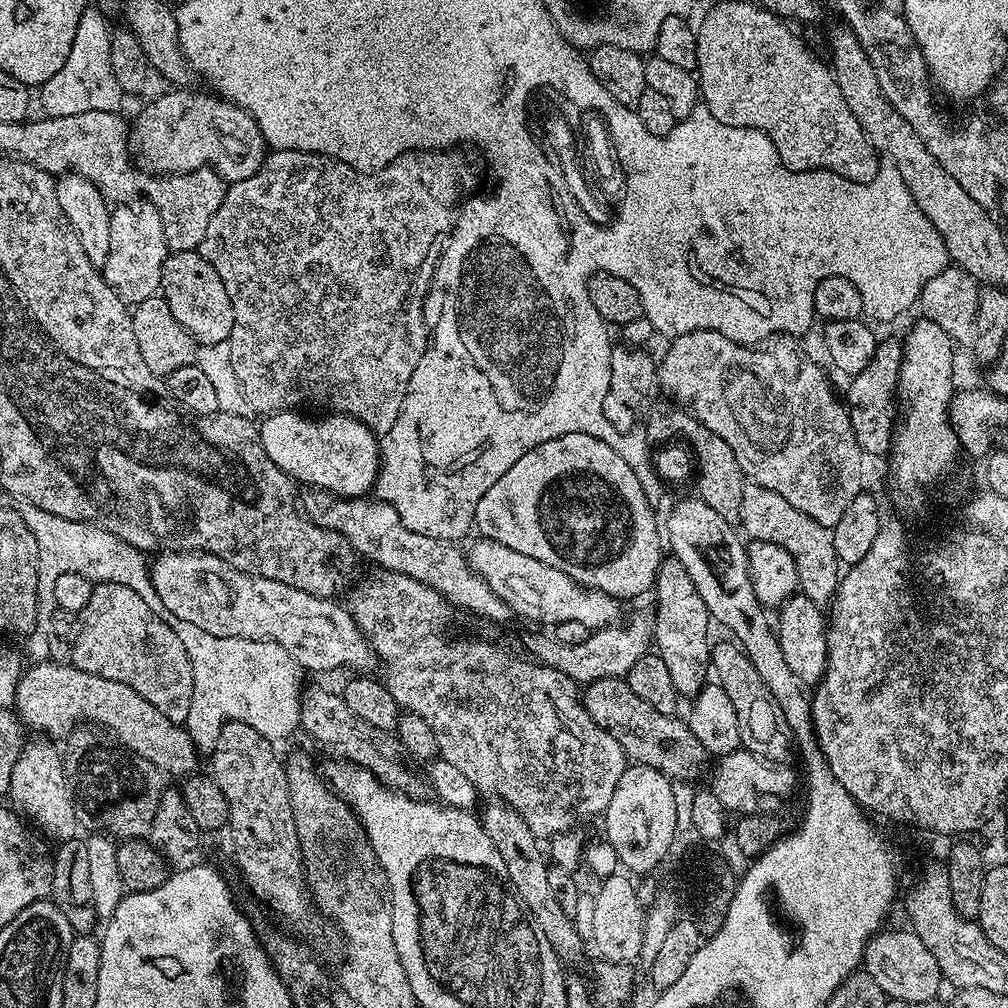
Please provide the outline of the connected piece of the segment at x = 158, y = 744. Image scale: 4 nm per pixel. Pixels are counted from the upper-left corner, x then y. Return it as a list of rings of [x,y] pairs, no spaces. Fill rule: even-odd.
[[[45,659],[45,664],[23,669],[16,687],[14,711],[24,721],[25,729],[43,734],[48,738],[67,737],[75,733],[79,724],[89,720],[109,728],[127,751],[135,756],[146,758],[146,762],[159,768],[169,777],[187,777],[197,771],[201,753],[193,742],[184,724],[175,724],[162,714],[151,702],[146,702],[138,690],[126,686],[126,682],[114,682],[98,674],[90,674],[75,664],[57,664],[55,660]]]

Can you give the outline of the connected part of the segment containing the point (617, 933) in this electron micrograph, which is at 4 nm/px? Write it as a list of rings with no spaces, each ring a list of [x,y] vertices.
[[[617,870],[612,875],[603,877],[599,881],[600,889],[595,889],[594,926],[590,944],[591,947],[596,947],[600,960],[631,965],[632,960],[641,959],[646,904],[640,899],[637,885],[632,885],[632,881],[634,880],[631,875]]]

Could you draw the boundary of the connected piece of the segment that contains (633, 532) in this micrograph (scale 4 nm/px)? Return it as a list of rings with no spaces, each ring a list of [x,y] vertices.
[[[562,434],[550,442],[542,442],[538,446],[534,446],[534,450],[522,454],[522,458],[518,458],[518,462],[514,462],[514,466],[510,466],[510,470],[506,470],[506,474],[502,474],[502,478],[498,478],[498,482],[494,482],[494,486],[490,486],[490,490],[486,490],[486,494],[482,494],[482,502],[478,502],[476,511],[475,527],[481,528],[484,531],[481,533],[487,539],[502,542],[502,546],[510,546],[510,550],[518,550],[518,554],[530,554],[530,558],[538,558],[538,562],[546,562],[546,566],[554,566],[554,570],[562,570],[562,574],[566,574],[571,580],[581,584],[583,588],[612,596],[621,602],[627,602],[627,600],[634,599],[635,596],[642,595],[647,588],[649,591],[655,585],[656,571],[660,569],[662,532],[661,529],[660,532],[656,529],[656,516],[652,512],[655,512],[654,506],[642,494],[642,486],[639,485],[634,470],[630,470],[630,466],[626,466],[622,454],[618,454],[609,444],[590,434]]]

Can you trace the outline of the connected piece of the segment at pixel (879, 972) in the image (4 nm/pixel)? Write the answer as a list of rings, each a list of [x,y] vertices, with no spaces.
[[[911,930],[905,932],[884,932],[877,931],[868,937],[868,943],[862,948],[862,968],[867,972],[878,986],[882,986],[885,997],[902,1002],[926,1002],[936,1000],[939,997],[940,984],[942,977],[940,967],[922,946],[922,938],[918,938],[916,933]]]

